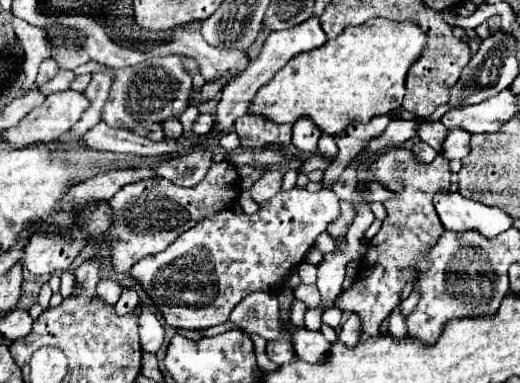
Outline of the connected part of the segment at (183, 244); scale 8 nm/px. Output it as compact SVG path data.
M379 115L369 123L351 123L335 135L339 153L327 167L317 193L293 187L289 191L279 191L253 215L221 211L209 219L201 219L159 255L143 257L131 269L131 275L157 303L165 321L179 329L205 329L225 323L227 315L231 315L231 307L235 307L239 299L251 295L251 291L277 295L291 277L291 271L303 263L319 233L323 233L341 213L339 199L331 185L353 155L361 153L373 137L379 137L389 121L389 115Z

